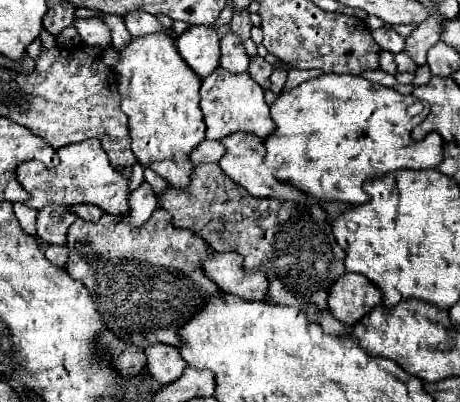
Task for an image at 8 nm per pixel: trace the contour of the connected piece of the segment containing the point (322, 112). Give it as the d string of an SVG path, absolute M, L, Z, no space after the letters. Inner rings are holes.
M322 74L314 80L302 82L290 92L282 92L278 100L270 106L270 112L278 128L274 130L274 136L264 142L266 164L276 170L278 180L288 182L302 192L318 196L322 200L364 204L368 202L368 194L362 190L364 182L372 178L382 178L388 172L402 168L436 168L444 156L442 136L428 134L418 142L414 142L410 136L410 132L430 114L430 104L418 100L416 96L404 96L394 88L372 84L362 76Z

